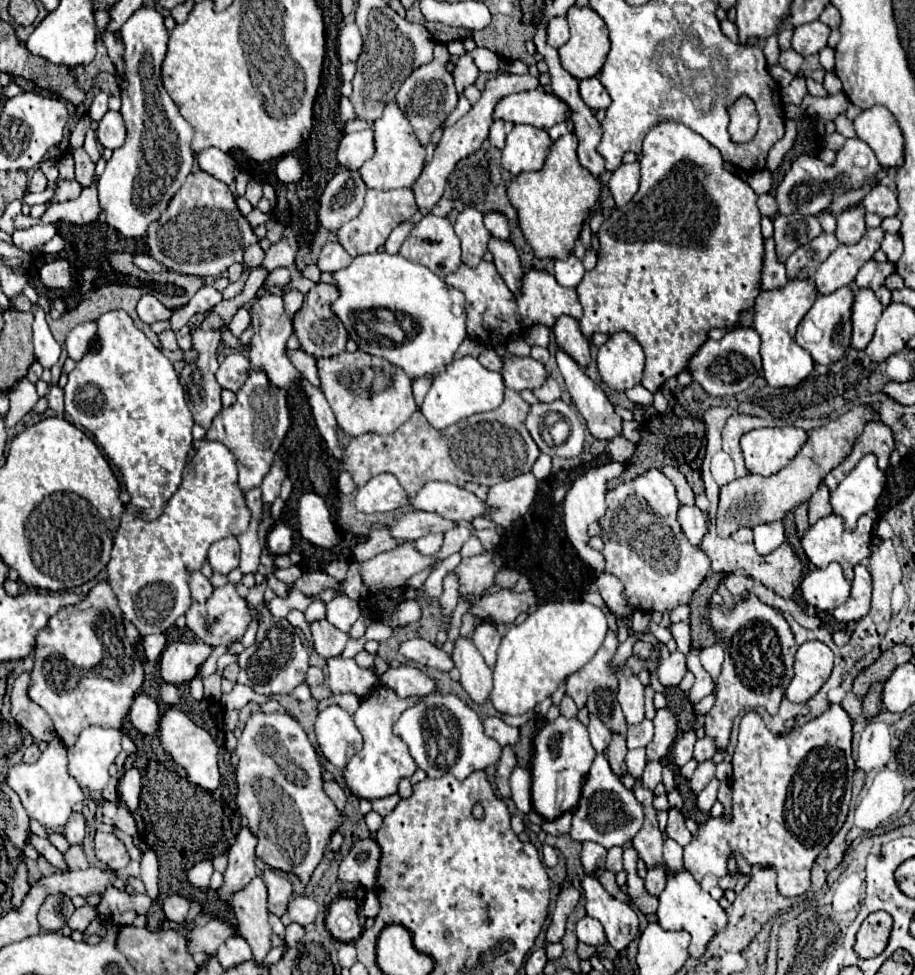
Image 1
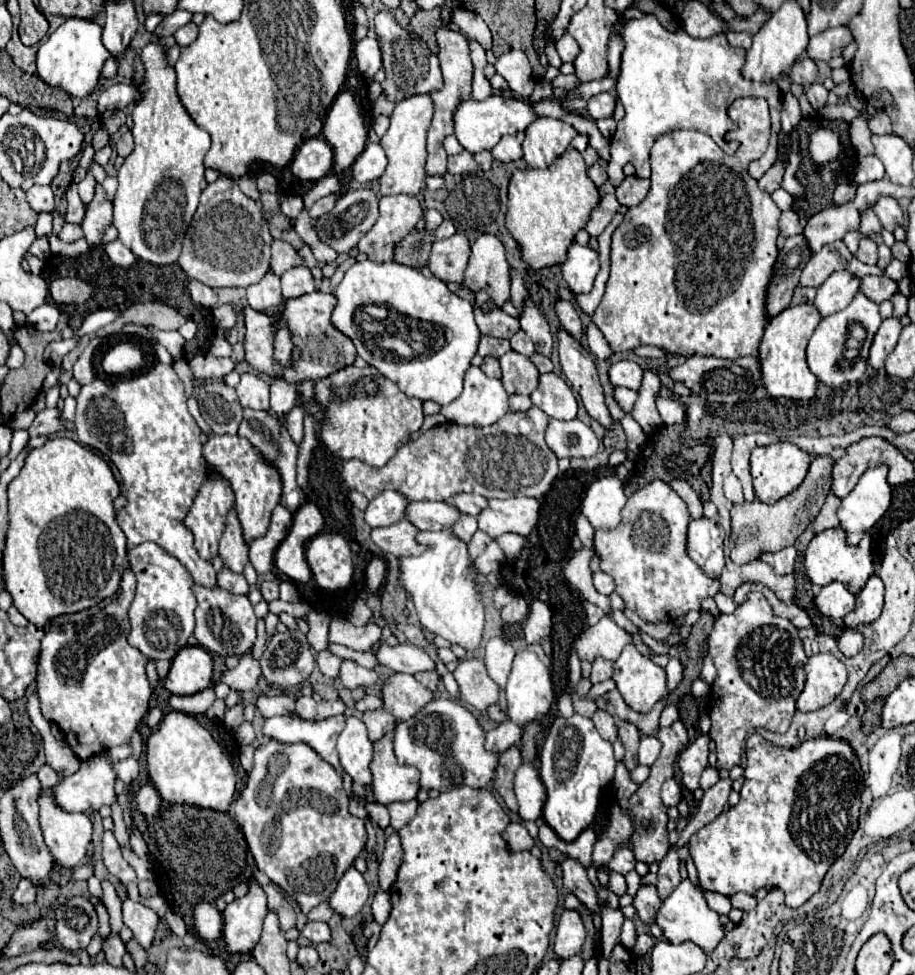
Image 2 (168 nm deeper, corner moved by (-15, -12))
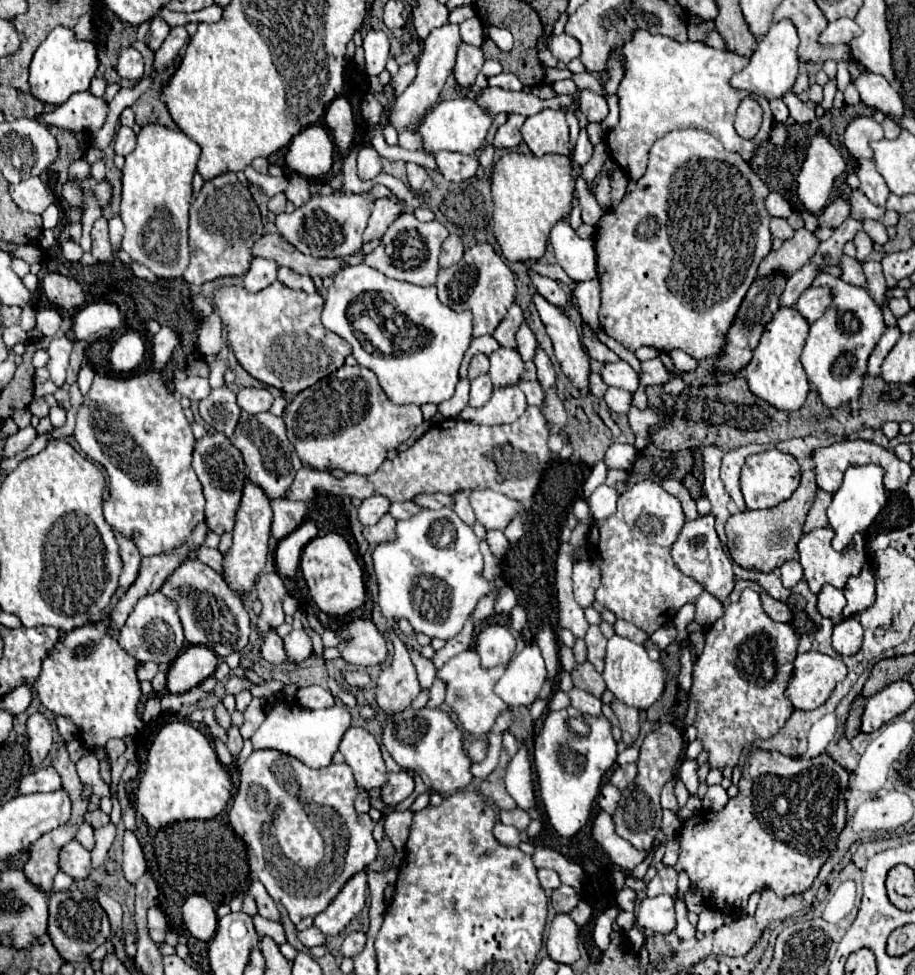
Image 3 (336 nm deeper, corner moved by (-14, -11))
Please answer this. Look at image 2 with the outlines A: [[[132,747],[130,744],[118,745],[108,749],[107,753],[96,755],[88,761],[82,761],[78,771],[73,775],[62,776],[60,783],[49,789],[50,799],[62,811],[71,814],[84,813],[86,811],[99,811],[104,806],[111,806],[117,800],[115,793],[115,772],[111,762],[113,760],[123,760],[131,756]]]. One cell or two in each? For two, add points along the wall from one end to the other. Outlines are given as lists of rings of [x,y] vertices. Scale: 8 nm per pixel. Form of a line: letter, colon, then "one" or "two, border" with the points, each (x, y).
A: one

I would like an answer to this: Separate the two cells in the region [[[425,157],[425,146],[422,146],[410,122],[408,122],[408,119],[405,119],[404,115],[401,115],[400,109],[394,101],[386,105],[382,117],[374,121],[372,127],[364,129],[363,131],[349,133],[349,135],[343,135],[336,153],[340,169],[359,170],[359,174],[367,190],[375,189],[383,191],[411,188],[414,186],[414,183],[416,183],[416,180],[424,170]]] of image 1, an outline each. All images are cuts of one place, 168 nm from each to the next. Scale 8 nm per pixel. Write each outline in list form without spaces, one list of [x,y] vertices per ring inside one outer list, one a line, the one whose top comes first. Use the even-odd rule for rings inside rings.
[[[393,101],[386,105],[382,117],[374,121],[375,153],[369,161],[360,167],[359,174],[367,190],[391,190],[411,188],[424,170],[426,157],[425,146],[422,146],[416,132],[408,119],[401,115],[400,109]]]
[[[372,127],[363,131],[343,135],[336,158],[340,169],[359,170],[364,162],[369,161],[375,153],[374,130]]]

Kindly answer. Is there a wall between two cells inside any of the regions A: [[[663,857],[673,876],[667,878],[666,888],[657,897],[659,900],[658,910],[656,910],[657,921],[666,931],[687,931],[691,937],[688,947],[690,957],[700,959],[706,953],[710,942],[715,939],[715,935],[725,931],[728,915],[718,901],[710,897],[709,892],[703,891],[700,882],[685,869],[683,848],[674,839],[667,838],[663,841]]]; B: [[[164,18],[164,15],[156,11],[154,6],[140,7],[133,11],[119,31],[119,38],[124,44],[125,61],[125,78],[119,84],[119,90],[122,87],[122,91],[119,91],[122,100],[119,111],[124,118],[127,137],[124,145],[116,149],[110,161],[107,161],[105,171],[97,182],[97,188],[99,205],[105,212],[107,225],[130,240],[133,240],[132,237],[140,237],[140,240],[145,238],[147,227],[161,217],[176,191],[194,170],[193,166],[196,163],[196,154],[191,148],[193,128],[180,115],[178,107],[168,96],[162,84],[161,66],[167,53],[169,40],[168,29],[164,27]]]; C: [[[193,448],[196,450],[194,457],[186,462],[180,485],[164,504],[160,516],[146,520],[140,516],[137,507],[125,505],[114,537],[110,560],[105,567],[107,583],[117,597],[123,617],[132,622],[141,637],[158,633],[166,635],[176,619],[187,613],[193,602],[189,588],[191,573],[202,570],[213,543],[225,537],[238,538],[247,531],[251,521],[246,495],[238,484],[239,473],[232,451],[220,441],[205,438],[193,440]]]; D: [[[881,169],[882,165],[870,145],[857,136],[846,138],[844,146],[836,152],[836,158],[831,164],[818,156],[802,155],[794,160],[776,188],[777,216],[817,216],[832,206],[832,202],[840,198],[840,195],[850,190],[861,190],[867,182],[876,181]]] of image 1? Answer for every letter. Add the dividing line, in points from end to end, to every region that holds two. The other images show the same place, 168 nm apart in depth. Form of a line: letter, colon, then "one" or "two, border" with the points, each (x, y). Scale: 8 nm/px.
A: one
B: one
C: one
D: one

